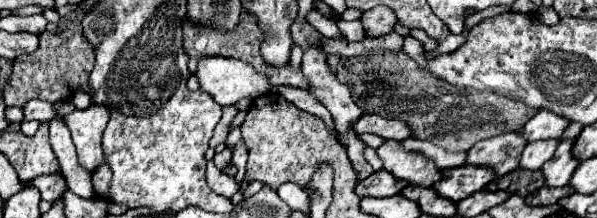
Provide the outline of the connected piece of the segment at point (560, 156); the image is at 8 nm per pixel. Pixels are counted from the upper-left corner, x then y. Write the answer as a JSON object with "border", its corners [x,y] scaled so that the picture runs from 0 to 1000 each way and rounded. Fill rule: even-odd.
{"border":[[[961,633],[938,642],[938,670],[935,670],[928,725],[908,761],[908,789],[915,807],[918,853],[948,853],[955,835],[961,780],[972,752],[958,716],[958,670],[961,670]]]}

